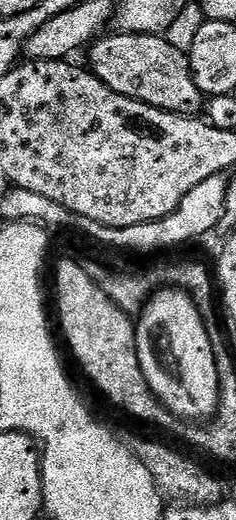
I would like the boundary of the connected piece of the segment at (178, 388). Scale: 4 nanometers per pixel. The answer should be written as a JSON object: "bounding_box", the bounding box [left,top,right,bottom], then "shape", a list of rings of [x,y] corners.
{"bounding_box":[134,287,218,422],"shape":[[[163,287],[154,292],[137,317],[134,337],[138,347],[140,370],[144,370],[144,378],[148,378],[148,386],[152,394],[156,394],[159,404],[163,404],[171,414],[183,422],[209,421],[218,411],[216,358],[206,324],[189,293],[171,287]]]}

